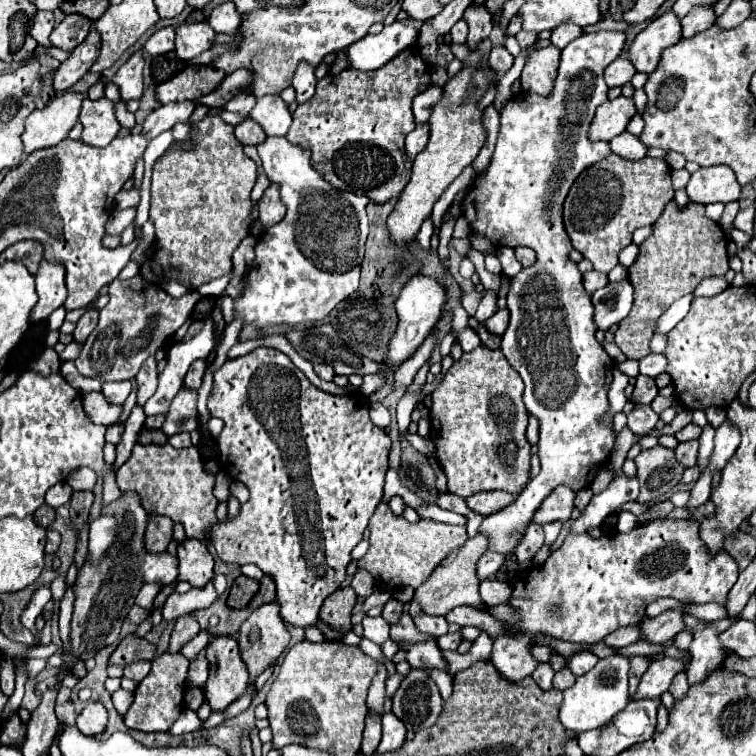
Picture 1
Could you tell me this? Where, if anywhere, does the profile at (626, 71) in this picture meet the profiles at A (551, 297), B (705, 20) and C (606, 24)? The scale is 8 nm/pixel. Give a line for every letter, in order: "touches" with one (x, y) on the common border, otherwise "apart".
A: touches (604, 70)
B: apart
C: apart

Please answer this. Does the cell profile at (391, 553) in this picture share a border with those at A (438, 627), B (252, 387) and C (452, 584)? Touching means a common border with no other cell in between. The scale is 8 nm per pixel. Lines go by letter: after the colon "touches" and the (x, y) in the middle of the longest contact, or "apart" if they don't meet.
A: apart
B: touches (373, 513)
C: touches (442, 561)

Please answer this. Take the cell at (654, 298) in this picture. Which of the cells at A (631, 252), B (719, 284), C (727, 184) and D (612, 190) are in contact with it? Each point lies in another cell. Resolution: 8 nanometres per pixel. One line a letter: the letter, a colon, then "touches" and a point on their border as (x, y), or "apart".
A: touches (636, 258)
B: touches (704, 278)
C: touches (697, 203)
D: touches (663, 212)

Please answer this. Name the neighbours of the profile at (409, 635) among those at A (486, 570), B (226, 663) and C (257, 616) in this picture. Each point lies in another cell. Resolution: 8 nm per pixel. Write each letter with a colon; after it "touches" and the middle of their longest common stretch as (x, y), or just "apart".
A: apart
B: apart
C: apart

